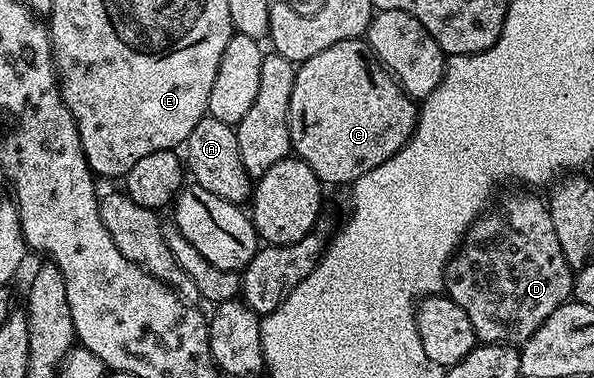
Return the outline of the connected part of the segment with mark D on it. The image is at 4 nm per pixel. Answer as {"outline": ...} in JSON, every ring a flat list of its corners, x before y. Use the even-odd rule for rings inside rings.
{"outline":[[518,191,506,197,498,206,487,208,482,216,470,226,450,262,446,264,445,296,461,307,472,322,474,333,484,345,513,345,520,347,556,311,556,307,571,300,574,288,574,273,552,227,552,215,547,202,533,197,533,192]]}

